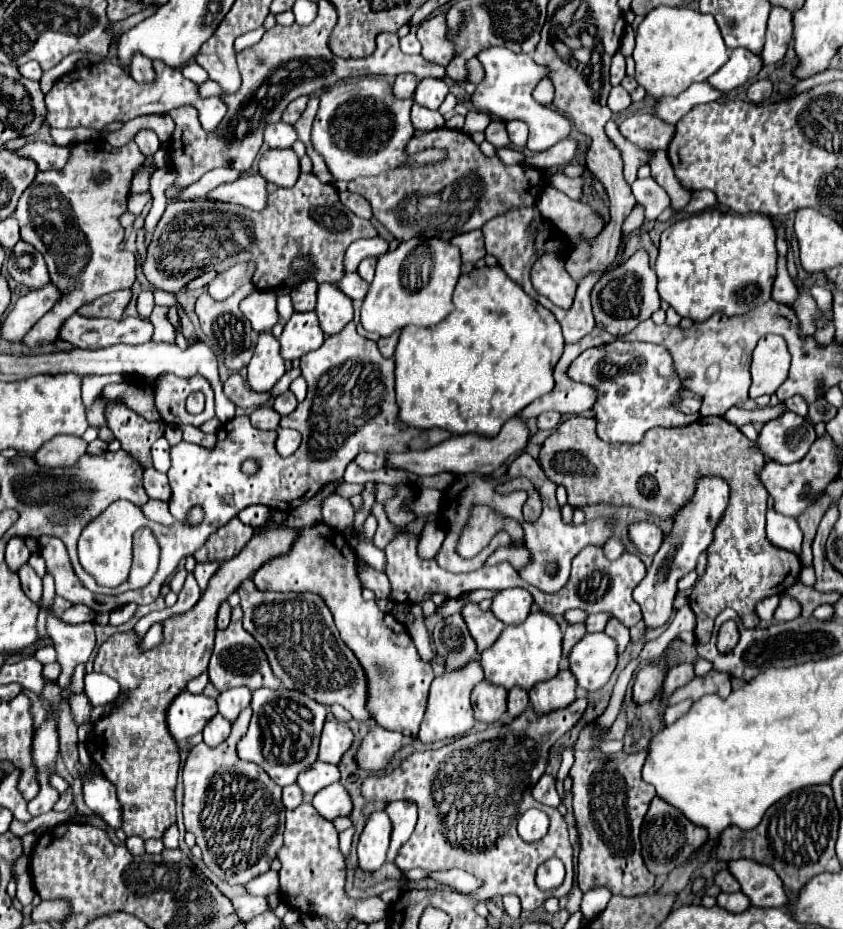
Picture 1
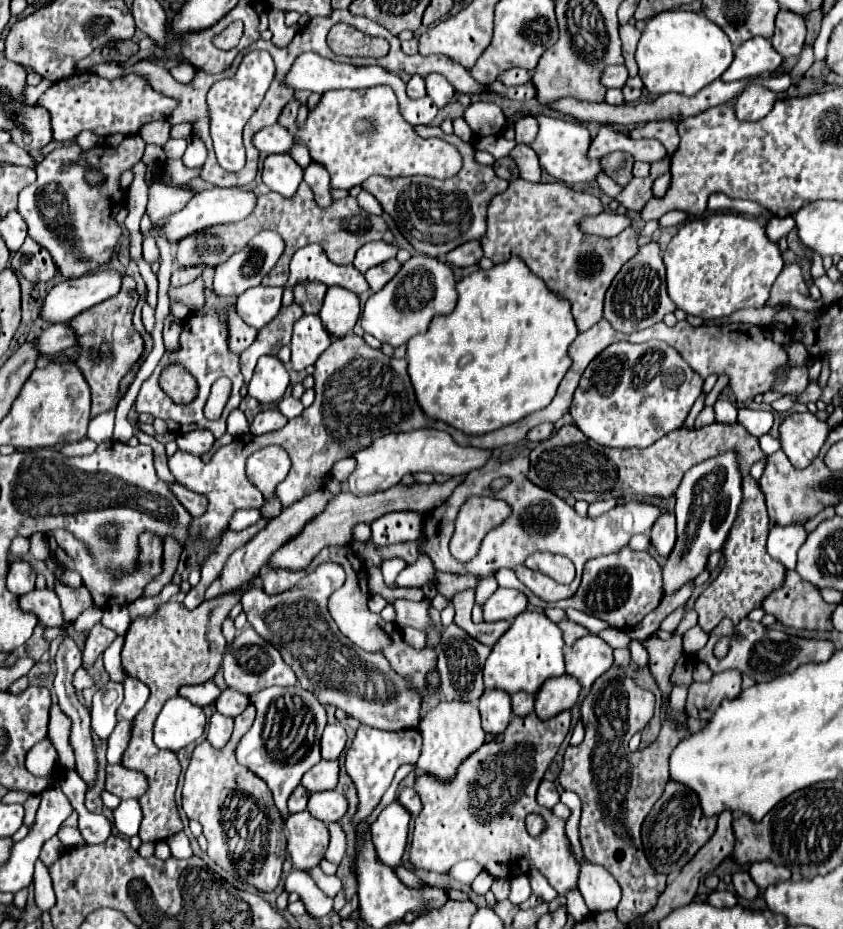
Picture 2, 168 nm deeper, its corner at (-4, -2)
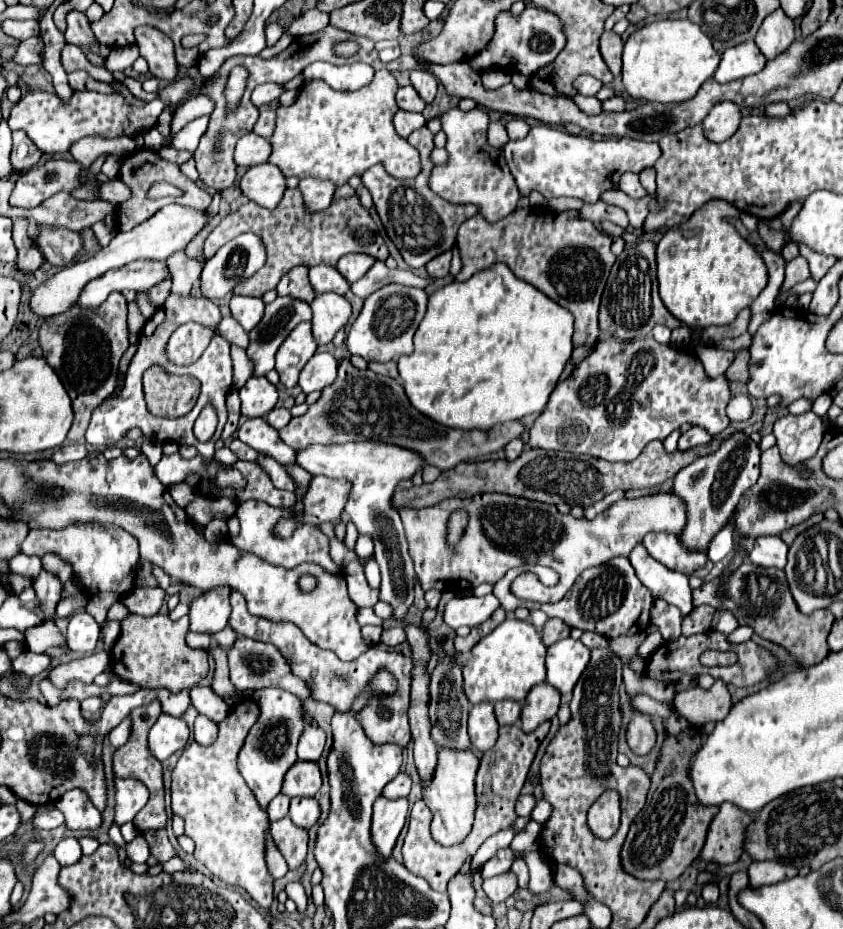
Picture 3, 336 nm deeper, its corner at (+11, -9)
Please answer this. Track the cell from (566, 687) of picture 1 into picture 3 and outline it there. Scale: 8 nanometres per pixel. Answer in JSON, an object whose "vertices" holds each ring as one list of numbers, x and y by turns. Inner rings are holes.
{"vertices":[[550,683,534,685,522,705,522,731,534,731,540,723,550,721,560,709,560,693]]}

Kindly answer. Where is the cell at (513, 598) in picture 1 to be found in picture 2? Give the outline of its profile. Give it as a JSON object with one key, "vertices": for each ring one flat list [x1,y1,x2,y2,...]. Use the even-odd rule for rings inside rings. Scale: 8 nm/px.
{"vertices":[[497,588,493,596,483,602,483,620,497,622,497,620,513,620,523,610,527,610,527,598,519,590]]}

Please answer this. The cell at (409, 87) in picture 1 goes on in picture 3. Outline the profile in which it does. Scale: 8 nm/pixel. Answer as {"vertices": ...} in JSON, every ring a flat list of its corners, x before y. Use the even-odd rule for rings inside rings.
{"vertices":[[406,85,406,87,398,89,396,103,404,111,418,111,418,113,424,111,424,107,426,107,426,103,420,99,420,95,416,93,416,89,412,85]]}

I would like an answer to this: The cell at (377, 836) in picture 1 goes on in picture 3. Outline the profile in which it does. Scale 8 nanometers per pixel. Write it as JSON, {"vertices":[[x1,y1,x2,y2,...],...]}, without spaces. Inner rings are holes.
{"vertices":[[386,797,376,799,370,833,372,833,372,843,380,857,388,859,392,855,394,843,406,821,406,811,408,811,406,799,398,801,390,801]]}

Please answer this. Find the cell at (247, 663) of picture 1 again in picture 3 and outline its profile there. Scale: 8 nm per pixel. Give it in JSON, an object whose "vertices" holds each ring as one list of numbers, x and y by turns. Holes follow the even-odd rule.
{"vertices":[[238,637,236,643,232,645,232,649,228,651,228,667,230,667,230,681,236,687,236,691,244,693,244,691,258,691,258,689,266,689,266,687,280,687,286,689,294,695,300,695,300,699,308,699,310,691,306,687,306,683,302,679,296,679,290,673,288,661,280,655,280,651,274,645,268,643,260,643,248,637]]}

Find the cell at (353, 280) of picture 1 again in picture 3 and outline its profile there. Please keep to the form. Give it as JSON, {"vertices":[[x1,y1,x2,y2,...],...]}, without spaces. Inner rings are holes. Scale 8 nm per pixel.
{"vertices":[[324,265,310,267,310,285,314,287,316,293,334,291,334,293,346,295,350,291,350,283,338,273,338,269,336,267,324,267]]}

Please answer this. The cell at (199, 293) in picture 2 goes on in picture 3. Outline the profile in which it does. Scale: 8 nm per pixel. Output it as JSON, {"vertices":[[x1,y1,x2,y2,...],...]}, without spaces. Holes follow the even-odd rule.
{"vertices":[[176,253,168,259,168,267,172,273,172,291,174,295,190,295,194,279,200,277,202,263,190,259,186,253]]}

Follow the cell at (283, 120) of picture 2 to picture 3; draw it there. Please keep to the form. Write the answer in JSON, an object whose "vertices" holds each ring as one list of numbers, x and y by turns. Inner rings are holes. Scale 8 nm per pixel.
{"vertices":[[262,111,258,123,254,125,254,133,258,133,260,137,272,137,276,127,276,111]]}

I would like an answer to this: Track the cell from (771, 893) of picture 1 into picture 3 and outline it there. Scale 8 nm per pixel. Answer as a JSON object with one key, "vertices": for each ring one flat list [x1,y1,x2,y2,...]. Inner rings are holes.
{"vertices":[[754,861,748,867,750,887,762,887,762,885,780,883,780,881,790,879,794,875,796,875,794,867,788,867,788,865,776,863,776,861]]}

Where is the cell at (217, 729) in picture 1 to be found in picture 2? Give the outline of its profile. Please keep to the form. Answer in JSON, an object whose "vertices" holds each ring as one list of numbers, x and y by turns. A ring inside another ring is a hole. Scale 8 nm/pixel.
{"vertices":[[213,712,211,720,209,720,209,732,207,732,207,740,215,746,215,748,223,748,229,738,233,734,233,718,223,716,219,712]]}

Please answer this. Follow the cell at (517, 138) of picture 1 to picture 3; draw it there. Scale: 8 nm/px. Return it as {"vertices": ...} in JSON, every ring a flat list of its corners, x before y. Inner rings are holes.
{"vertices":[[512,119,506,125,506,131,508,131,510,139,524,139,528,135,528,131,530,131,530,125,524,119]]}

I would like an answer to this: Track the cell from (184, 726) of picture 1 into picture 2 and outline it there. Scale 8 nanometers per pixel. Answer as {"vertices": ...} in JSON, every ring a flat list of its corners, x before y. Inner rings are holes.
{"vertices":[[175,696,165,702,155,722,155,744,157,748,177,752,201,738,205,722,203,708,191,704,183,696]]}

